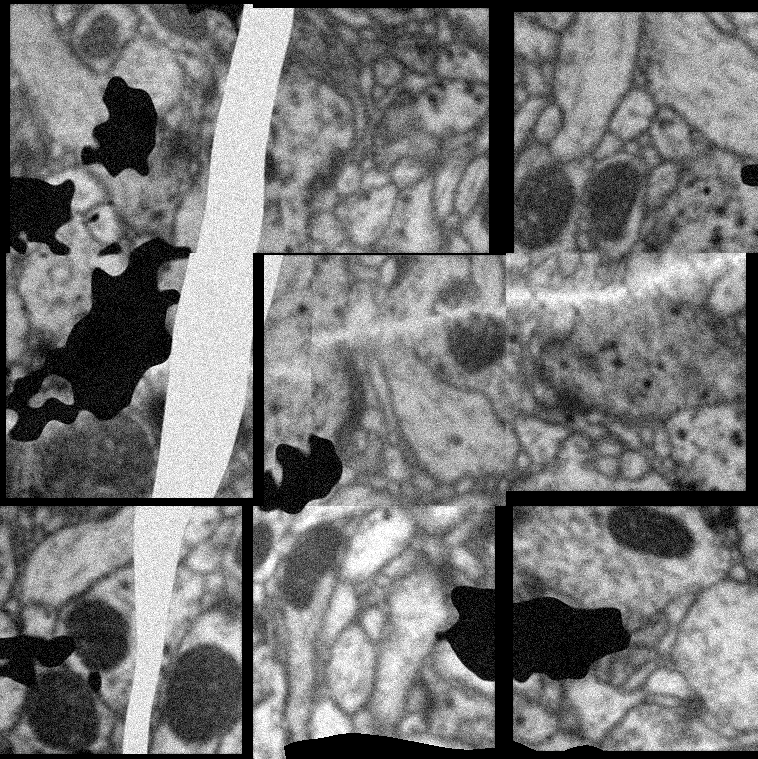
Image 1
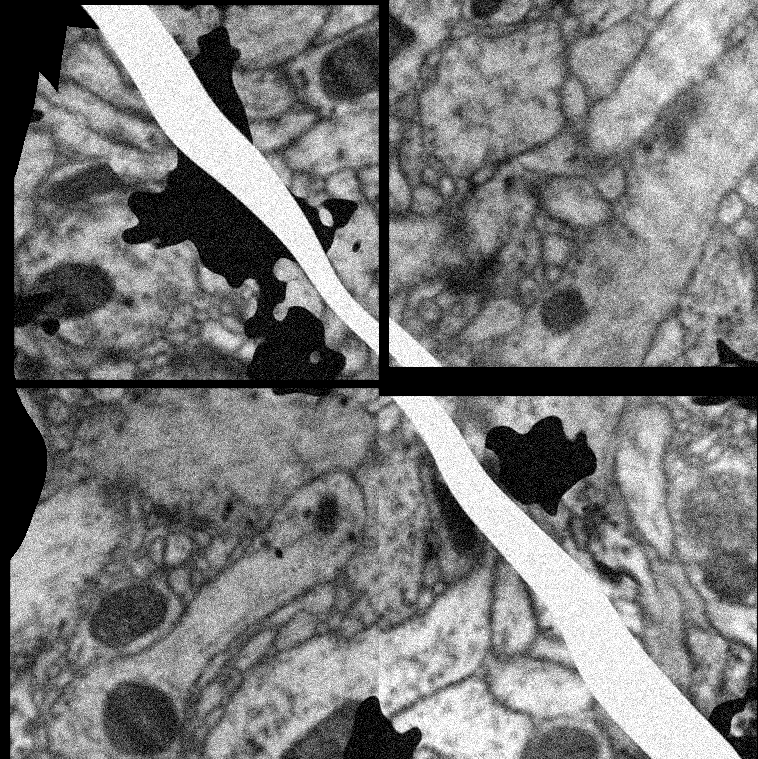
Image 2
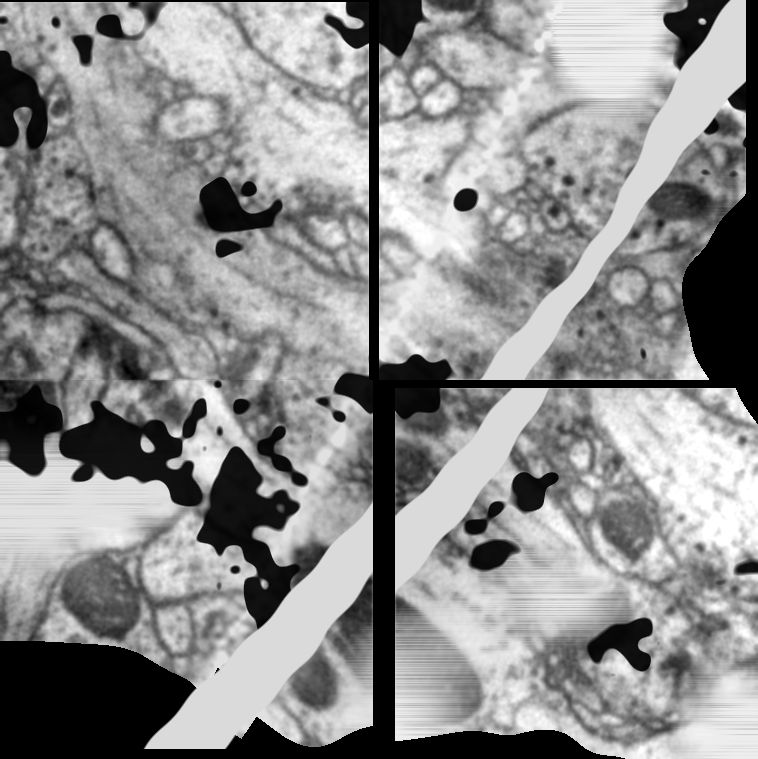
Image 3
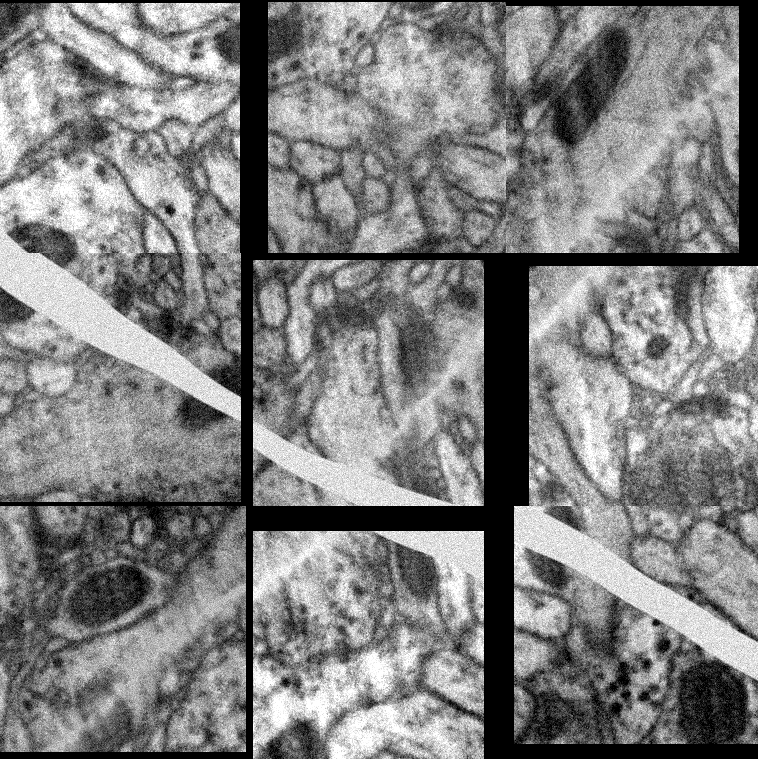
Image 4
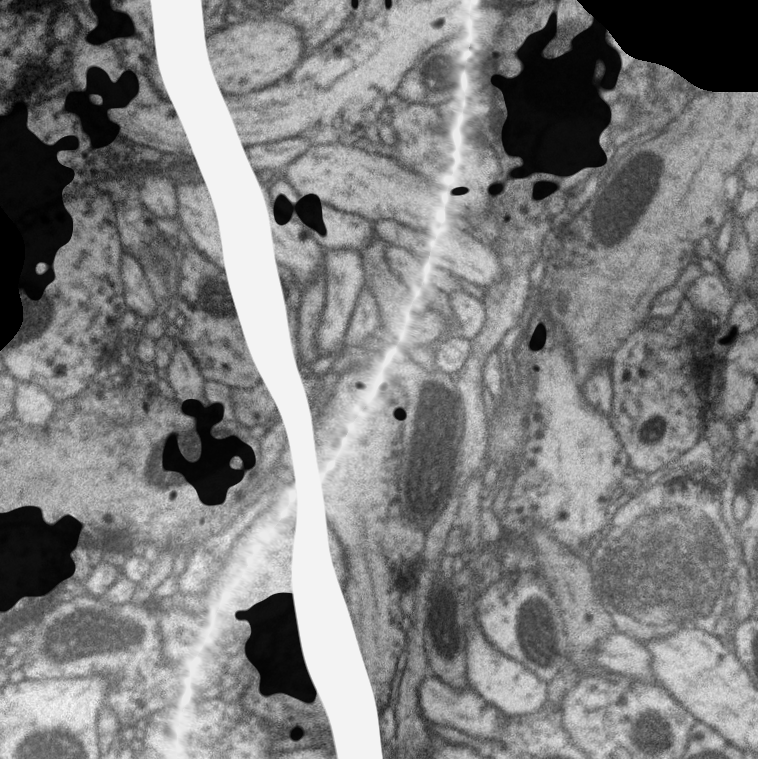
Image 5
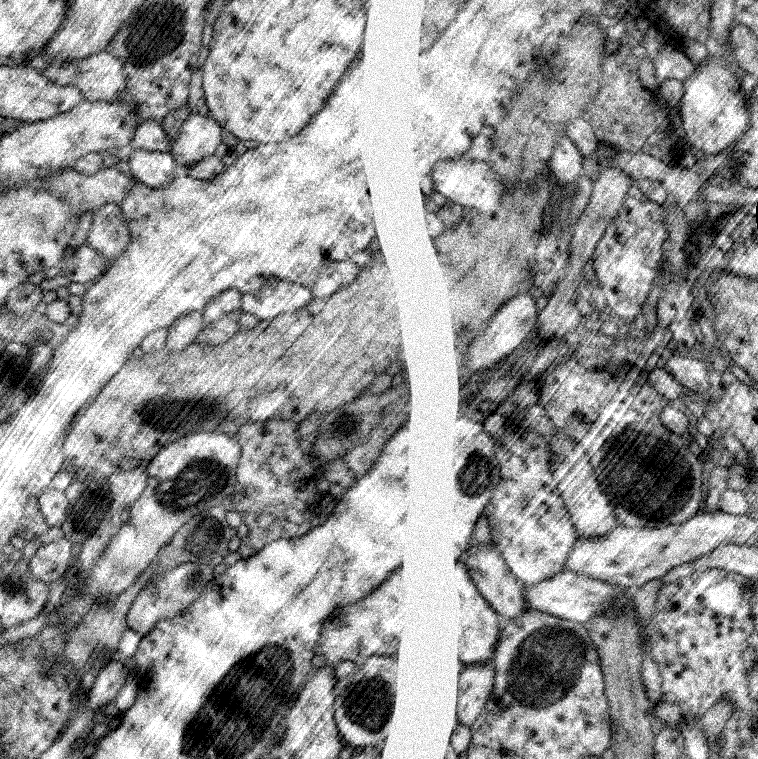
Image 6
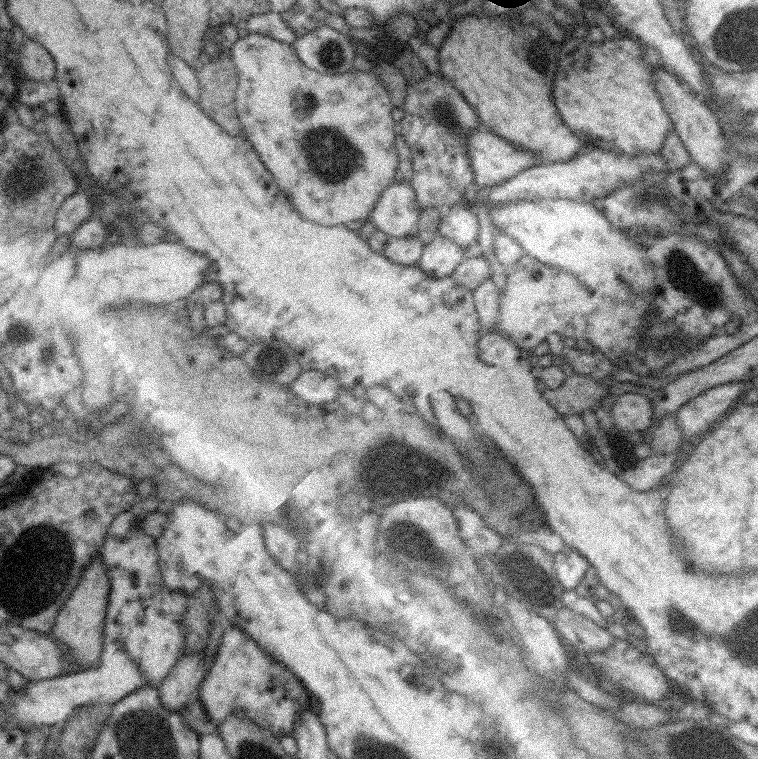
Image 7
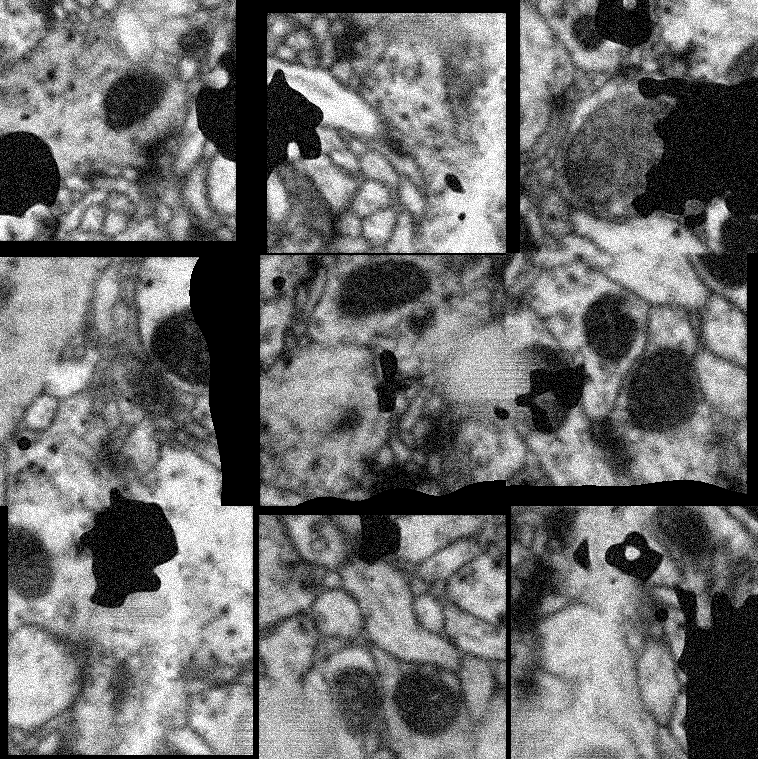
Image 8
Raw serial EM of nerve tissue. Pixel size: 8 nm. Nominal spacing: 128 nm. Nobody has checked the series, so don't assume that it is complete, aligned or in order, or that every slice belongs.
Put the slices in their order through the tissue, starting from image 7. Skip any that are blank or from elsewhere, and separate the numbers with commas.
7, 6, 3, 2, 4, 5, 8, 1

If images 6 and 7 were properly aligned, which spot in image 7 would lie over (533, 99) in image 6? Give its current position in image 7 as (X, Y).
(115, 185)

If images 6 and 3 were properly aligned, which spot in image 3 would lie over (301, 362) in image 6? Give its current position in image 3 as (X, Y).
(287, 303)

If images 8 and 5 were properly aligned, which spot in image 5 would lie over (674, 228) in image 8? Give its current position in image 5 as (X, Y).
(707, 639)

